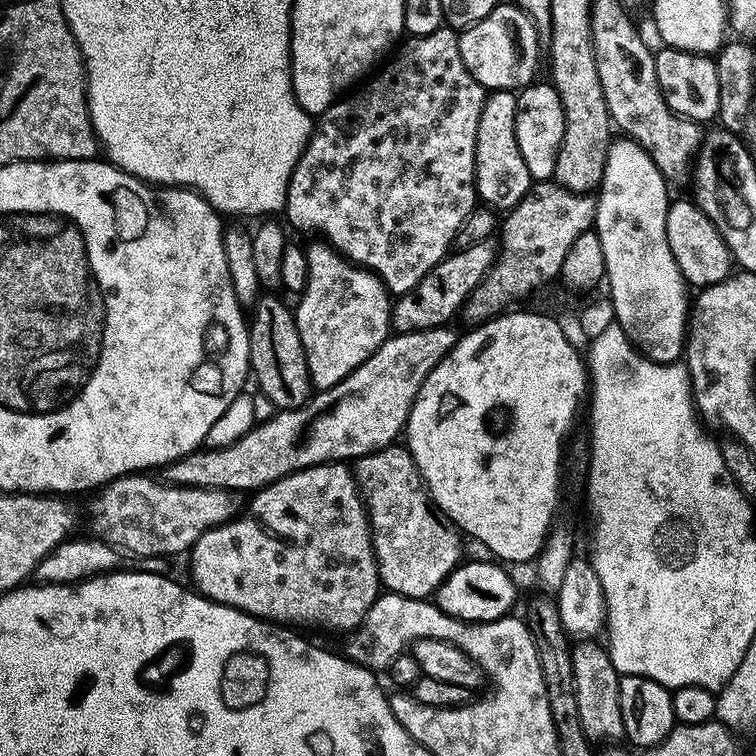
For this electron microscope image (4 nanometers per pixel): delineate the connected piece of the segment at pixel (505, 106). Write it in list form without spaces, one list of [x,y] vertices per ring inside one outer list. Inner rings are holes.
[[[515,91],[487,93],[482,114],[478,120],[476,135],[476,194],[481,205],[493,210],[511,210],[524,200],[534,183],[532,172],[528,169],[529,157],[518,150],[516,133]]]

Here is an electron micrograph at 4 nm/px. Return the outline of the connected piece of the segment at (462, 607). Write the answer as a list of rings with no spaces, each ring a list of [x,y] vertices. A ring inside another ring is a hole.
[[[488,560],[461,563],[460,567],[454,569],[435,592],[435,604],[455,620],[462,620],[469,624],[494,622],[509,615],[515,609],[512,607],[516,604],[516,584],[512,581],[511,574],[507,572],[509,569],[503,563]]]

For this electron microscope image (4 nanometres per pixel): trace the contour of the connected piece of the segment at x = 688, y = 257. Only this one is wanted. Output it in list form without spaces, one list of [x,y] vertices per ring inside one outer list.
[[[691,199],[669,203],[666,238],[670,242],[674,262],[678,262],[678,270],[693,289],[703,290],[712,284],[721,284],[733,271],[732,251],[726,246],[714,222]]]

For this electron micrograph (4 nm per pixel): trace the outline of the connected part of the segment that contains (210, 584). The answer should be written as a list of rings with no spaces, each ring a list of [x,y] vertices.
[[[333,462],[316,464],[312,468],[304,468],[301,472],[292,472],[288,476],[284,476],[280,481],[286,484],[286,494],[298,494],[300,500],[300,520],[302,520],[302,534],[298,534],[298,542],[272,532],[266,527],[266,522],[262,518],[262,514],[258,512],[250,512],[250,514],[237,515],[231,520],[227,520],[225,524],[219,524],[217,528],[211,528],[206,534],[202,534],[202,538],[198,538],[198,542],[190,550],[192,556],[192,580],[195,591],[200,595],[208,597],[210,600],[216,601],[217,604],[228,604],[232,608],[237,608],[239,612],[248,612],[252,616],[257,616],[259,620],[275,622],[281,626],[300,626],[296,624],[317,624],[320,628],[329,628],[332,632],[348,632],[359,629],[364,623],[364,616],[370,610],[370,606],[376,601],[378,595],[378,573],[376,571],[376,553],[372,547],[373,529],[370,527],[369,509],[366,507],[365,501],[360,498],[360,488],[356,485],[356,480],[352,477],[352,472],[348,469],[349,465],[344,462]]]

